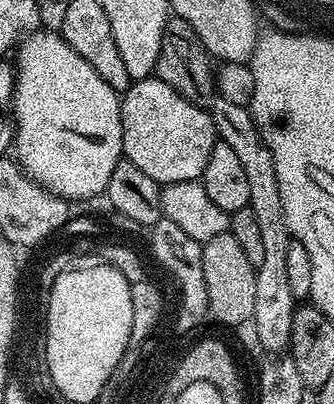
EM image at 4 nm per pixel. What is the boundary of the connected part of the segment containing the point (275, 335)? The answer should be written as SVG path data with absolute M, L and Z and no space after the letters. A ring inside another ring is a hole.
M217 96L210 106L212 122L216 128L219 140L225 141L228 146L238 154L242 162L242 168L250 183L250 203L248 208L254 211L254 219L258 222L258 231L262 235L262 263L256 265L256 278L254 279L254 315L251 324L256 325L256 337L264 349L269 349L272 355L281 349L287 350L290 339L290 323L296 310L298 299L290 291L290 283L286 272L286 250L290 248L293 241L292 232L286 223L286 211L282 211L282 194L278 192L278 177L274 171L274 155L270 155L270 147L260 138L258 127L252 118L252 110L248 105L228 103L226 99Z

